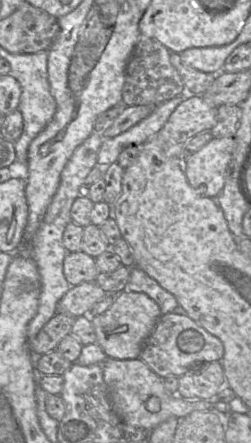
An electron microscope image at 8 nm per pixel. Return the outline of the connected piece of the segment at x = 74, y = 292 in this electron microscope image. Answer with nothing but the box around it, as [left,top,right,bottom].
[57,281,108,317]

